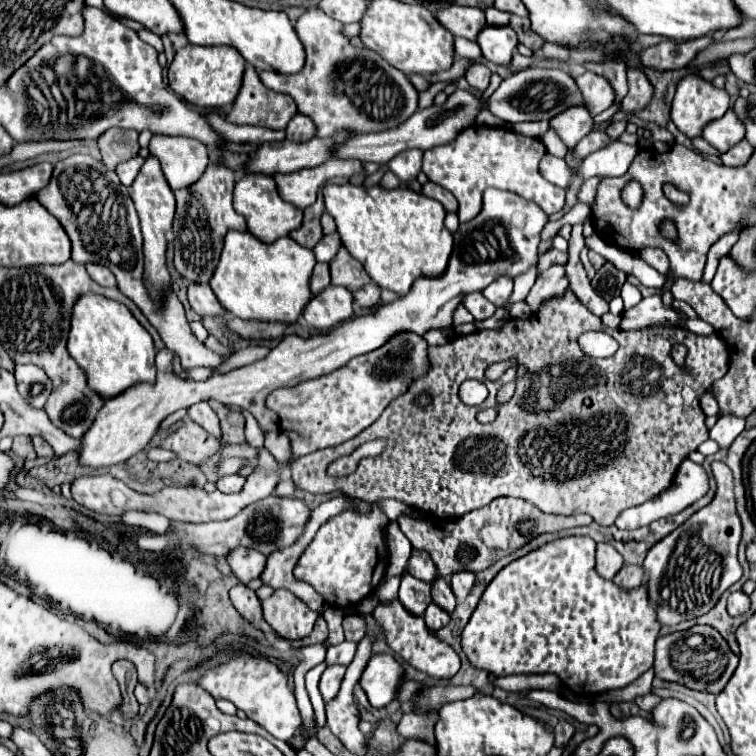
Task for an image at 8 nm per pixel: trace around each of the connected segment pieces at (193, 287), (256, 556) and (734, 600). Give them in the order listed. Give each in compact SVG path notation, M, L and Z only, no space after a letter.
M190 284L188 288L188 300L192 304L192 310L200 316L224 316L226 310L218 302L216 294L208 284Z
M236 548L234 552L230 552L226 560L242 584L248 584L260 578L266 566L266 556L262 556L260 552L254 552L252 548Z
M742 590L732 592L732 594L728 596L728 612L730 612L730 616L744 614L748 608L750 608L750 598L748 598Z

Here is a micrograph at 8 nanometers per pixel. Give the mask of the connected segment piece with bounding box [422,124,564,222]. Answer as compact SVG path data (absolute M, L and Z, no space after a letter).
M470 126L452 144L426 150L422 160L422 170L430 182L450 190L460 208L460 222L470 222L482 210L482 192L492 186L500 190L510 190L530 202L536 202L548 216L564 208L564 190L546 182L538 172L538 162L546 154L546 146L538 138L522 136L510 128L486 128Z

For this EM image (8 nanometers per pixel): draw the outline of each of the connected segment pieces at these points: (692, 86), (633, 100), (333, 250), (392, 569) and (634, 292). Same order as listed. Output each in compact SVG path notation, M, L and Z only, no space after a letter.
M686 74L672 100L672 122L688 136L700 136L702 126L708 120L724 116L730 108L730 96L726 90L718 90L710 80L698 74Z
M640 66L628 68L628 94L622 100L622 112L634 114L636 110L646 108L652 96L654 96L654 86L646 78L644 70Z
M338 232L326 234L326 236L316 244L316 248L314 248L316 260L318 260L318 262L330 262L330 260L338 254L340 248L342 248L342 238L340 238L340 234L338 234Z
M392 520L388 524L388 528L386 528L386 544L388 544L388 552L390 552L390 564L388 564L386 576L400 576L406 570L412 544L404 536L404 532L400 530L398 520Z
M626 282L622 286L622 300L624 300L626 308L632 308L632 306L636 306L636 302L642 300L642 294L640 294L640 290L636 286L632 286L630 282Z

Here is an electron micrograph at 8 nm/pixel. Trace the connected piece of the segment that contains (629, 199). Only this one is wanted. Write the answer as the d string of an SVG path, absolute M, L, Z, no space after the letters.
M630 180L624 190L622 190L622 200L626 202L626 206L630 208L638 208L642 204L642 198L644 198L644 188L638 180Z

